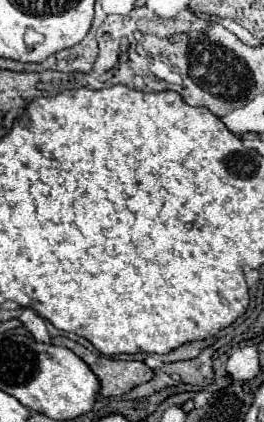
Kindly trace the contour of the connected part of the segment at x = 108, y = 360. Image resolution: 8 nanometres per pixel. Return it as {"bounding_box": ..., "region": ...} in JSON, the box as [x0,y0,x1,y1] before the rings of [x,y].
{"bounding_box":[51,337,153,397],"region":[[[55,337],[55,339],[51,339],[51,343],[71,349],[77,357],[81,357],[89,365],[89,369],[97,375],[97,379],[101,383],[103,397],[123,395],[153,377],[153,371],[141,361],[121,361],[121,359],[113,359],[113,357],[95,355],[89,349],[85,349],[83,345],[75,343],[67,337]]]}

